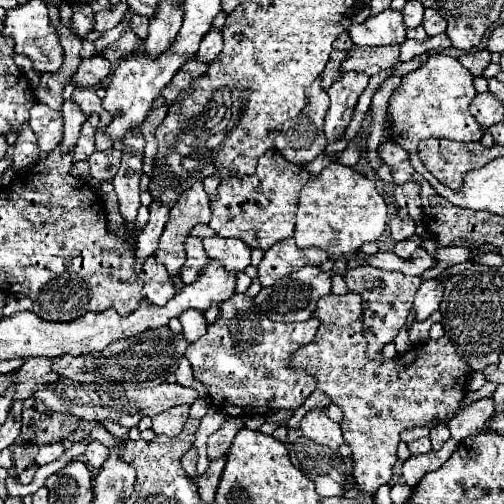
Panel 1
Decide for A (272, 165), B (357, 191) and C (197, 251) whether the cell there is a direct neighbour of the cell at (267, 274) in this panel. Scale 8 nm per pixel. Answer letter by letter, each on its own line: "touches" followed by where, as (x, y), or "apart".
A: touches (277, 242)
B: touches (310, 246)
C: apart

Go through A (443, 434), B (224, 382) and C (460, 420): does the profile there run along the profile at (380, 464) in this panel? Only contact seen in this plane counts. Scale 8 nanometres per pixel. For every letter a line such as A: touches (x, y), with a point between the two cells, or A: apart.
A: touches (438, 424)
B: touches (300, 350)
C: touches (454, 415)

